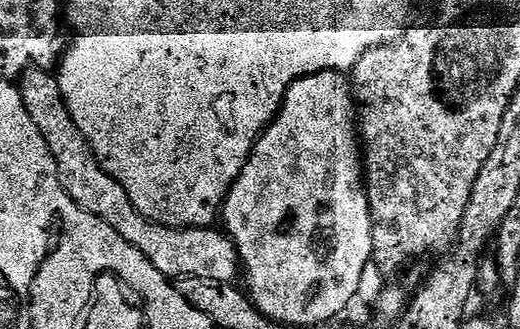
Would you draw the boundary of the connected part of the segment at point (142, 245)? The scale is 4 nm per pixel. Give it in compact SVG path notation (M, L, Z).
M30 68L20 77L19 87L23 106L27 114L31 114L31 122L39 126L43 138L49 143L63 190L83 211L107 222L107 226L111 226L119 238L135 246L135 250L139 250L139 254L143 254L143 258L147 258L147 262L151 262L151 266L155 266L155 270L162 272L170 281L203 278L220 284L231 284L238 279L237 250L228 235L220 231L213 232L217 230L209 228L164 228L137 212L127 190L123 190L120 182L110 176L93 155L92 148L67 110L59 82L48 71Z

